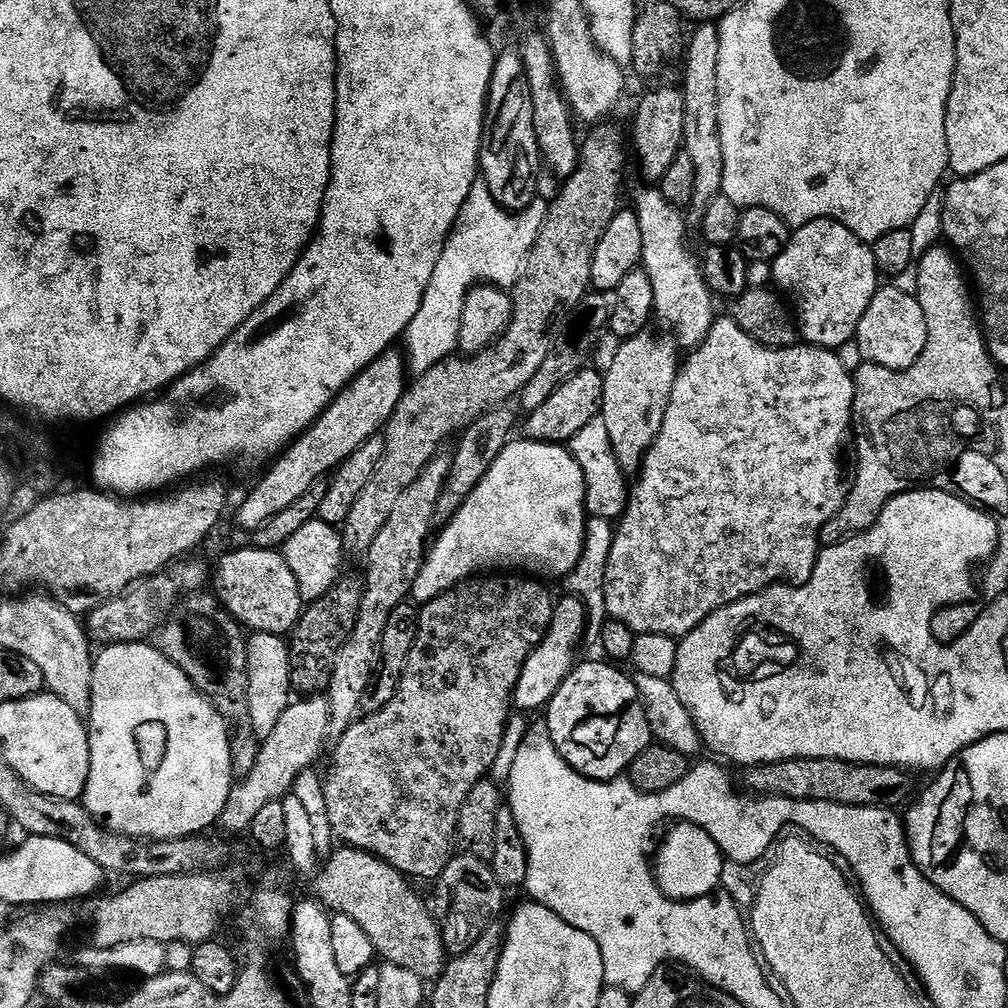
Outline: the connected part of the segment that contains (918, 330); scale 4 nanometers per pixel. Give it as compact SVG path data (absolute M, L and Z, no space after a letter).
M880 286L877 287L870 306L866 306L862 322L858 322L855 340L867 363L901 372L918 362L922 350L926 350L927 337L926 314L916 297L894 286Z

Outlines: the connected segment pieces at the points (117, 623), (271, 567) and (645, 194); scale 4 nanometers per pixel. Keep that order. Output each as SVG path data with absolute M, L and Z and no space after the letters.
M188 558L177 562L170 568L165 568L154 576L132 585L123 596L98 606L93 612L87 613L86 631L93 641L101 640L101 645L109 644L139 644L148 642L159 633L161 625L165 623L175 609L178 598L201 591L204 583L209 583L210 568L200 560Z
M247 547L226 553L220 565L214 568L218 599L236 623L245 629L287 637L306 607L306 601L298 590L298 578L294 578L290 566L286 566L279 551Z
M644 186L636 196L634 211L638 214L638 223L642 225L642 267L650 278L650 286L654 286L654 306L656 307L654 316L657 321L661 320L670 331L673 332L675 343L681 349L695 350L706 338L714 319L712 313L712 300L714 293L708 289L708 284L704 281L702 264L699 259L692 257L690 249L684 245L684 239L688 236L688 228L684 225L685 213L660 193L659 187Z

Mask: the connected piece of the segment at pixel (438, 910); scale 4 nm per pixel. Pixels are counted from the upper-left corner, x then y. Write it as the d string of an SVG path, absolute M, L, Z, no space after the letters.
M471 854L463 855L453 855L452 860L446 866L446 870L442 870L439 880L435 881L434 884L434 888L436 888L436 908L434 904L434 912L438 917L444 946L452 956L461 956L466 950L470 950L470 946L474 946L474 942L478 942L478 938L482 938L482 934L487 928L497 923L499 916L496 915L503 910L504 896L506 896L506 889L498 882L498 878L494 878L492 865L489 861Z

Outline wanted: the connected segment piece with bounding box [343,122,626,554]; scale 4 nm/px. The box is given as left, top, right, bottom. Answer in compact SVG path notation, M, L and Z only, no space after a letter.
M612 122L601 123L599 126L593 127L591 129L591 131L589 131L589 132L592 132L592 133L590 133L588 137L586 137L586 138L583 137L583 140L582 140L582 143L580 146L580 161L578 162L578 166L574 170L574 174L572 176L567 177L567 179L565 179L563 181L564 189L562 189L561 192L557 194L556 201L554 201L554 202L551 201L551 203L548 204L548 213L546 213L544 216L544 221L542 222L542 230L538 234L538 238L536 239L536 241L534 242L534 246L530 250L530 254L528 255L528 259L524 261L524 269L522 271L520 271L520 277L518 278L518 282L516 283L516 287L515 287L514 291L511 293L512 321L510 322L510 326L503 332L503 334L501 334L500 339L497 340L496 343L493 344L491 348L488 348L487 350L485 350L485 352L477 352L475 354L453 354L453 355L449 356L447 360L443 360L442 362L438 362L438 366L434 366L430 370L426 370L425 372L419 373L419 375L417 375L415 377L415 379L413 379L411 381L410 387L407 389L407 391L405 391L404 397L402 398L402 402L398 402L398 406L394 410L394 414L392 415L392 417L390 417L390 419L388 419L388 427L385 428L382 433L382 435L384 437L384 441L386 442L386 450L384 451L384 457L382 458L382 462L378 466L378 470L374 474L374 478L370 478L370 483L368 483L366 485L366 490L362 490L362 498L358 498L358 502L354 502L354 510L350 510L350 518L348 519L348 522L346 525L346 531L343 533L344 546L345 546L345 549L347 549L347 551L349 553L352 553L352 552L360 552L360 554L367 554L368 553L368 551L370 550L370 546L374 542L374 538L378 538L378 530L382 530L382 526L386 526L386 518L390 518L390 514L391 514L391 512L393 512L394 506L398 502L398 498L402 498L402 494L408 489L408 487L410 487L412 485L413 482L416 481L416 479L418 478L418 474L422 474L422 470L426 467L426 465L429 462L431 462L436 457L436 455L438 455L438 453L441 451L441 449L443 449L440 447L443 446L444 440L450 439L452 435L454 435L453 437L455 437L457 434L463 433L465 428L470 427L475 422L475 420L478 419L479 416L481 416L482 414L486 414L487 412L489 412L490 409L499 408L501 406L507 405L509 403L509 401L511 401L508 399L510 399L511 396L513 399L513 397L515 397L521 390L523 390L523 388L526 386L526 382L530 382L530 378L534 378L534 374L538 374L538 370L540 369L540 367L542 367L542 362L546 362L546 354L550 354L550 350L552 349L552 347L554 347L554 345L558 339L558 333L561 331L561 329L563 329L565 327L565 325L567 325L569 323L569 321L571 321L571 319L576 311L576 308L578 307L578 305L582 301L584 301L584 297L588 295L590 289L592 288L592 279L590 278L590 266L594 266L594 250L598 250L598 242L602 242L602 234L606 234L606 226L610 226L610 222L614 219L614 217L616 217L617 212L621 211L621 208L622 208L622 204L620 204L620 191L622 191L624 188L624 138L625 138L625 142L626 142L626 136L625 136L625 134L623 136L623 134L620 133L619 130L616 129L614 125L612 125Z

